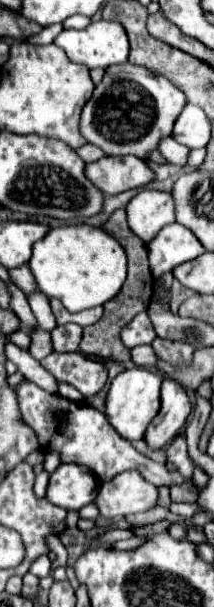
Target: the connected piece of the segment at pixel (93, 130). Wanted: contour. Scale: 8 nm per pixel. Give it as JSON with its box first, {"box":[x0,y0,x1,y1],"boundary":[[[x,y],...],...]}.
{"box":[80,63,184,159],"boundary":[[[132,63],[110,65],[82,111],[80,131],[88,143],[98,145],[106,155],[136,155],[146,159],[158,141],[172,133],[172,125],[184,105],[182,91],[166,77]]]}

